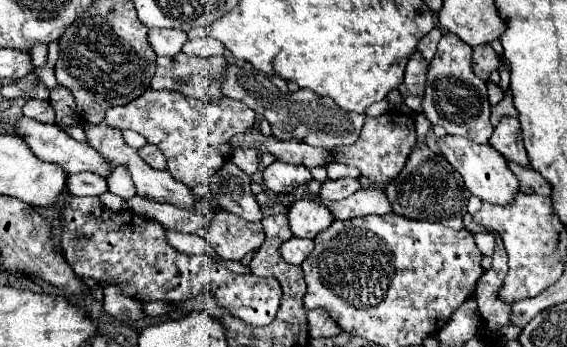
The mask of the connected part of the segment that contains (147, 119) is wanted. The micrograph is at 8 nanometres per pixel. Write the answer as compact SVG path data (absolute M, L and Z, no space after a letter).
M148 89L142 97L124 107L110 107L108 125L116 129L132 129L144 135L146 141L156 145L168 159L168 171L172 177L194 189L198 183L208 183L208 179L230 157L232 149L226 141L234 133L244 133L250 125L254 125L254 115L256 113L250 107L228 97L220 103L210 103L186 99L180 93Z

